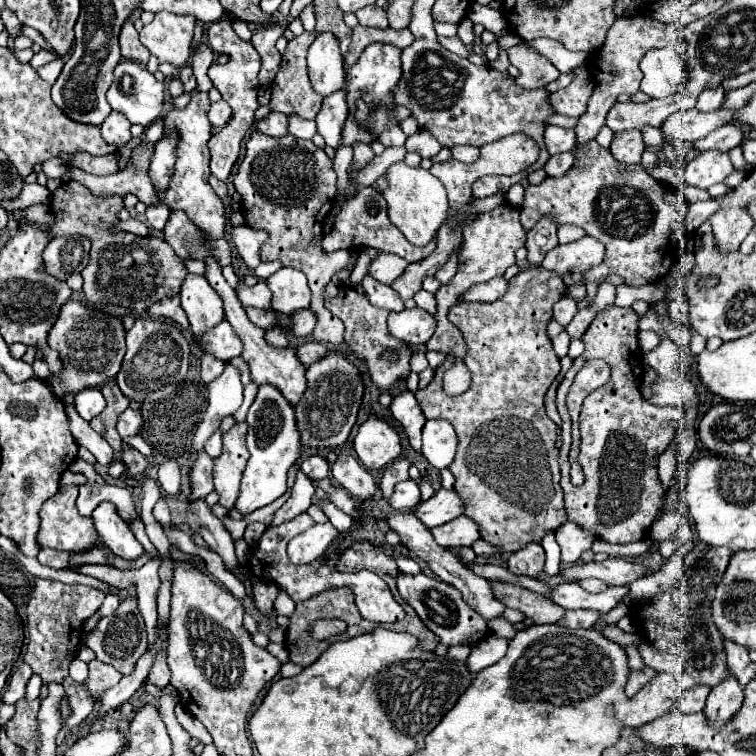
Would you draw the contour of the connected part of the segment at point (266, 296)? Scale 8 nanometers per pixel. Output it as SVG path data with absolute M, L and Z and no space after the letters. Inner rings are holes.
M239 281L239 301L243 303L243 307L257 307L257 309L265 309L271 311L271 289L267 287L265 281L259 281L255 287L245 287Z

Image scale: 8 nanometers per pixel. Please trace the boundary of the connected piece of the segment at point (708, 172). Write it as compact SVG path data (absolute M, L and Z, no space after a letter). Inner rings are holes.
M703 151L689 161L683 181L693 187L707 189L715 183L721 183L727 175L733 173L733 163L723 151Z

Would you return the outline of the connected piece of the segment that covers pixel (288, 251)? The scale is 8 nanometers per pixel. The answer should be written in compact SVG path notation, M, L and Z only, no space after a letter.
M253 131L245 143L245 157L233 175L233 185L243 199L241 213L245 225L269 233L269 239L259 251L261 261L279 261L283 267L293 267L307 275L311 287L309 309L317 317L313 337L329 349L343 347L343 323L323 307L325 285L339 269L347 267L351 259L349 251L327 253L321 247L323 223L331 213L337 193L337 175L331 159L311 141L293 135L275 139Z

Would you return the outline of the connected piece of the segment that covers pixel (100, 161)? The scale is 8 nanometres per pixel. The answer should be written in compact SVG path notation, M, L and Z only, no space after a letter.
M75 153L71 157L69 165L79 167L79 169L93 173L93 175L113 175L121 169L119 167L119 155L115 155L115 153L101 155L101 157L95 157L91 153Z

